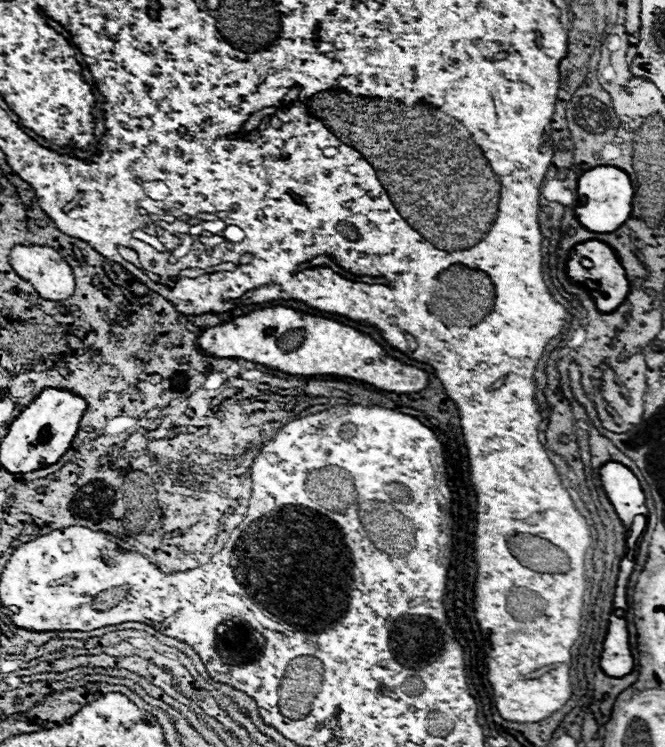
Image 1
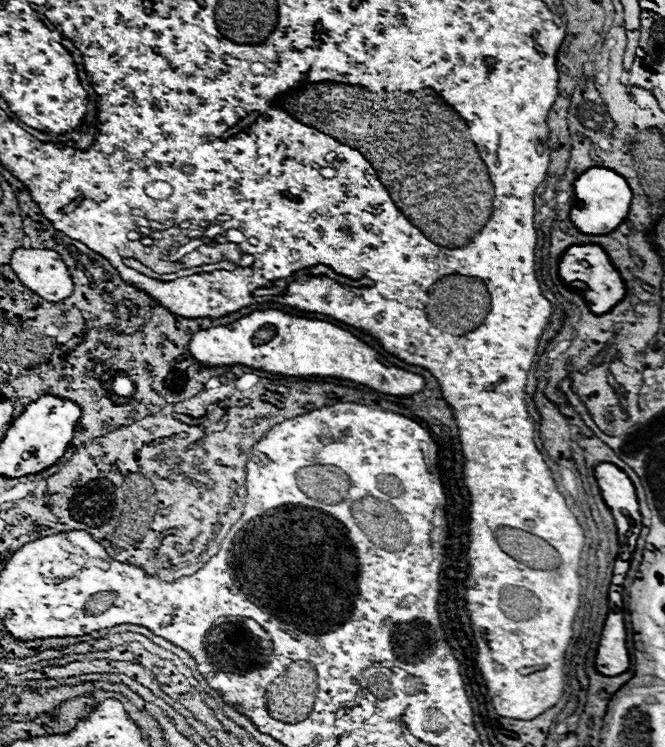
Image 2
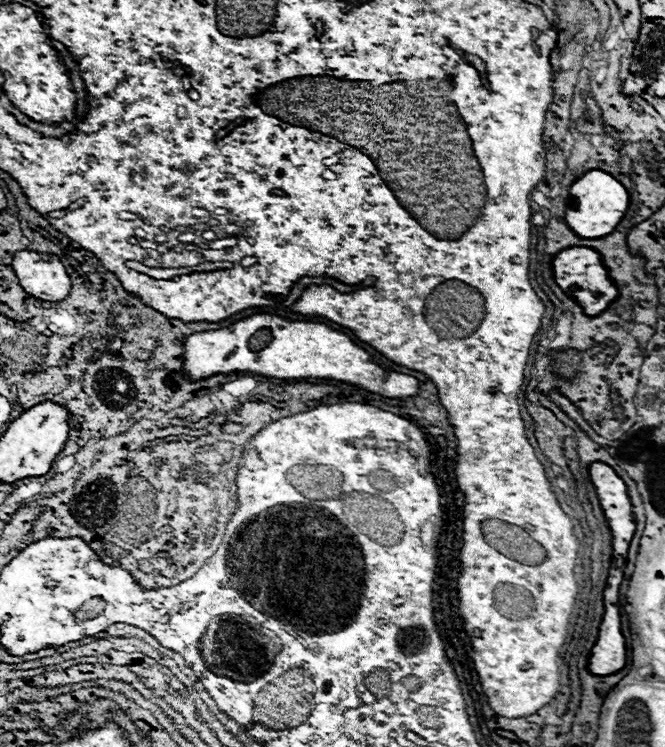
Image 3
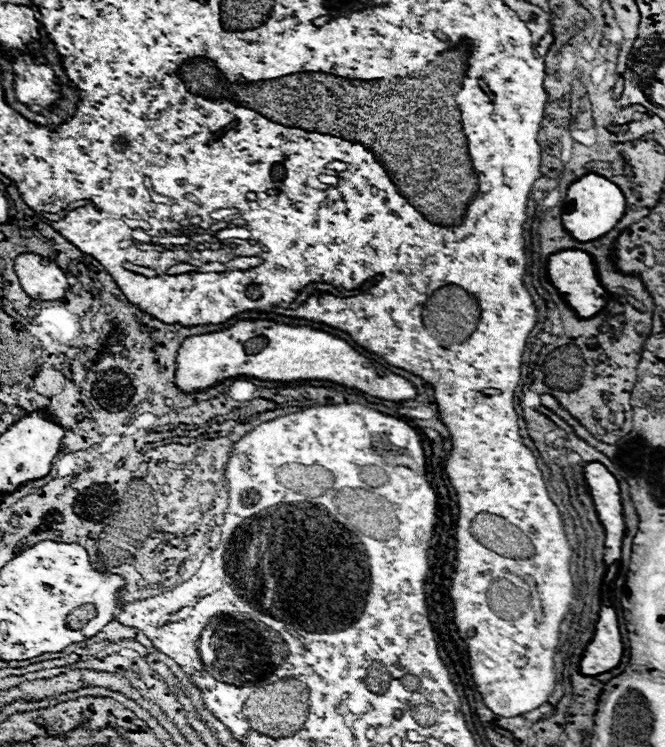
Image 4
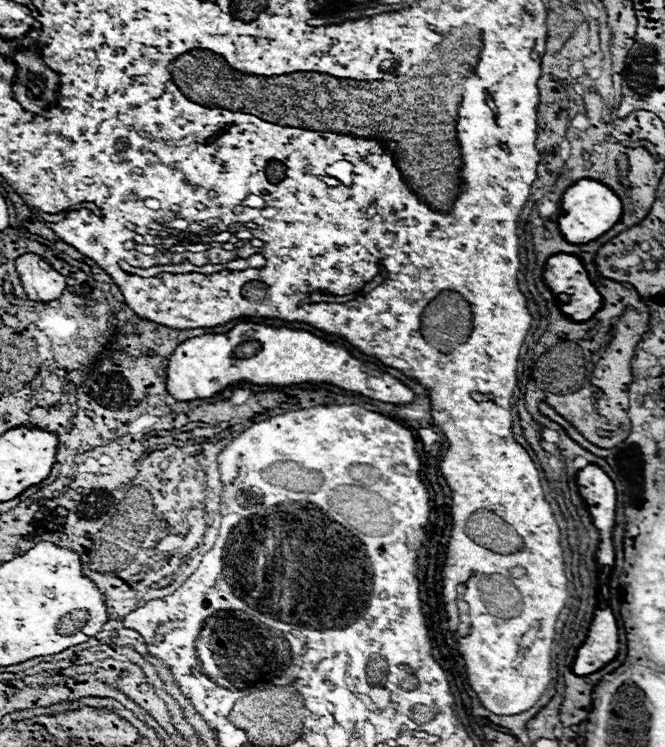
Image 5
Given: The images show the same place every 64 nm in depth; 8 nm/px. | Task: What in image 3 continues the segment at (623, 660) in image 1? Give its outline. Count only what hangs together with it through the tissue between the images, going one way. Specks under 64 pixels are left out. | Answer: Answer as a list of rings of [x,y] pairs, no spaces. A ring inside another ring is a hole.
[[[604,606],[598,640],[588,658],[588,670],[596,676],[614,674],[626,664],[626,644],[620,630],[620,614],[616,606]]]

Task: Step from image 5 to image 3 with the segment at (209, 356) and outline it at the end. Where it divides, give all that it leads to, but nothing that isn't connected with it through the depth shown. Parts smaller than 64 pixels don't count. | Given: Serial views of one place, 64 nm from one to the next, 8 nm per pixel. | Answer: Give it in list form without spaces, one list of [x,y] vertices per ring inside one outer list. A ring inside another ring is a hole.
[[[254,314],[240,322],[230,324],[228,328],[212,332],[196,332],[184,342],[184,364],[182,374],[192,380],[206,380],[212,374],[260,374],[268,378],[296,380],[296,378],[328,378],[360,386],[368,392],[380,394],[384,398],[408,398],[418,394],[418,380],[398,372],[386,372],[370,360],[370,354],[358,348],[346,334],[332,330],[330,326],[316,322],[298,322],[286,320],[274,314]],[[268,330],[272,340],[260,352],[248,348],[248,340],[258,332]]]

